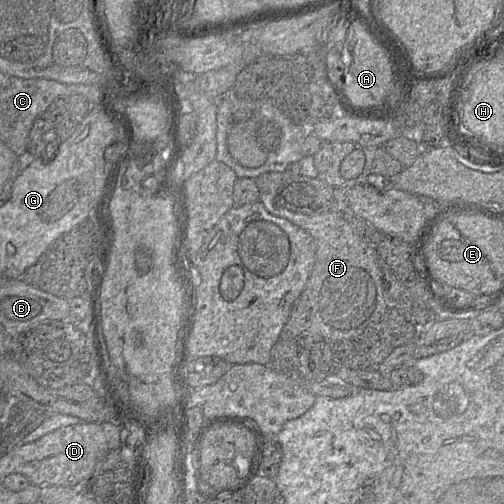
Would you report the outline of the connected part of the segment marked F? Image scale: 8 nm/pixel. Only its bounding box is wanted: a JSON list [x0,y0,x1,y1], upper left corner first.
[256,172,389,375]

